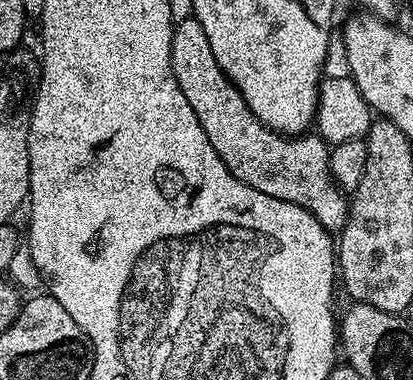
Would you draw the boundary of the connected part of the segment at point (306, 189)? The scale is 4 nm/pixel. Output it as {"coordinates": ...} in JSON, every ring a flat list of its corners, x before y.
{"coordinates":[[198,19,175,22,170,52,176,81,232,177,260,189,260,193,268,193,268,197,292,201,292,205,300,205,319,217,325,216,326,207,337,205,340,192,330,176,330,147,325,140,317,133,287,137,263,125,248,109,234,82,216,65,212,45,208,45,208,36,200,29]]}

